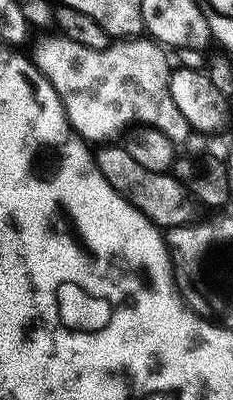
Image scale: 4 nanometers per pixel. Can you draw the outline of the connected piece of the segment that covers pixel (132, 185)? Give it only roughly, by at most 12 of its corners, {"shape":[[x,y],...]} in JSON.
{"shape":[[120,144],[101,145],[98,172],[156,226],[193,221],[175,173],[150,172]]}

